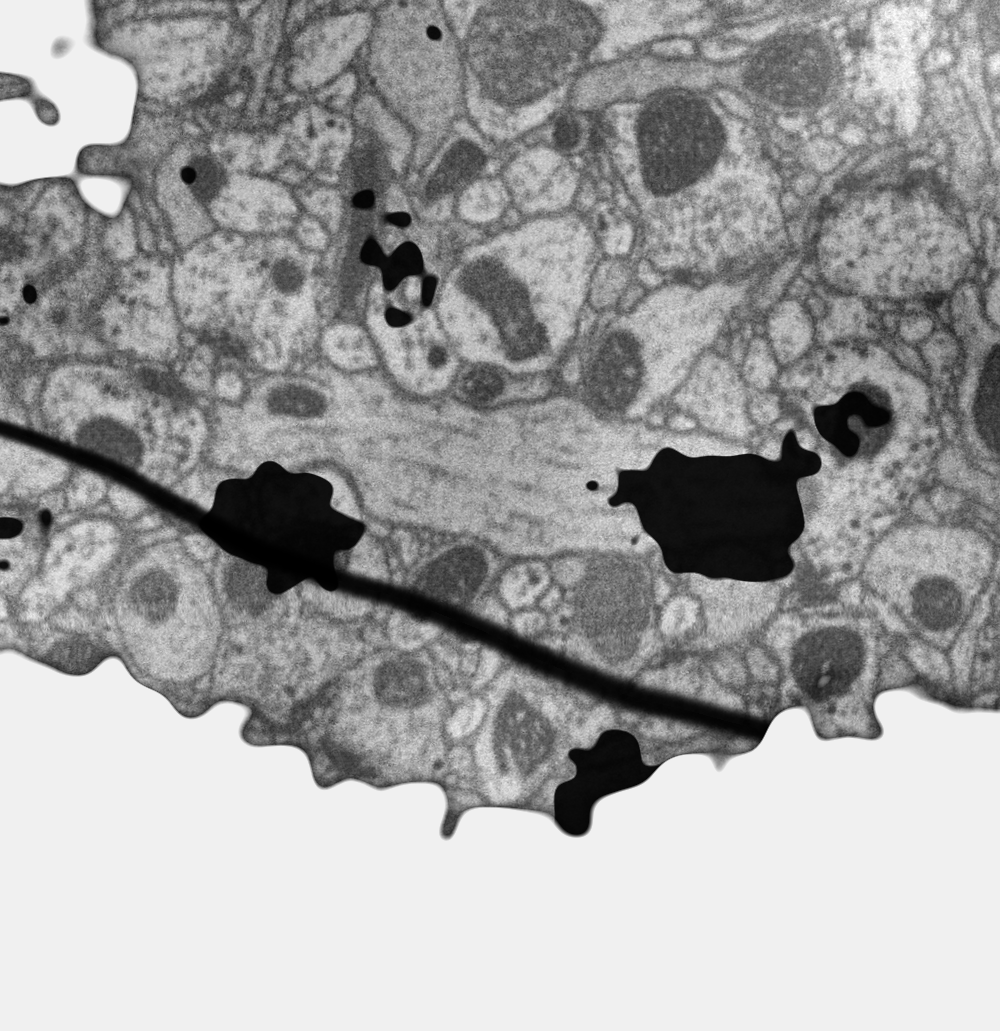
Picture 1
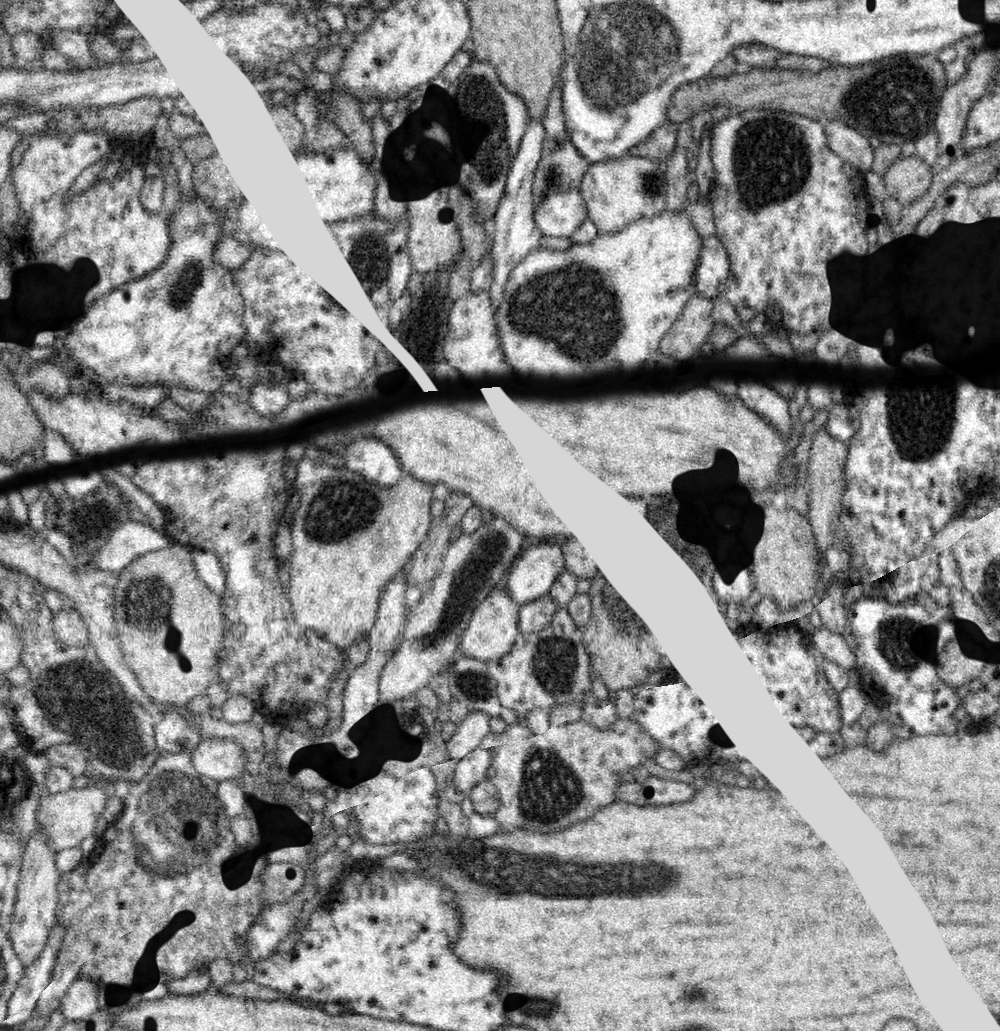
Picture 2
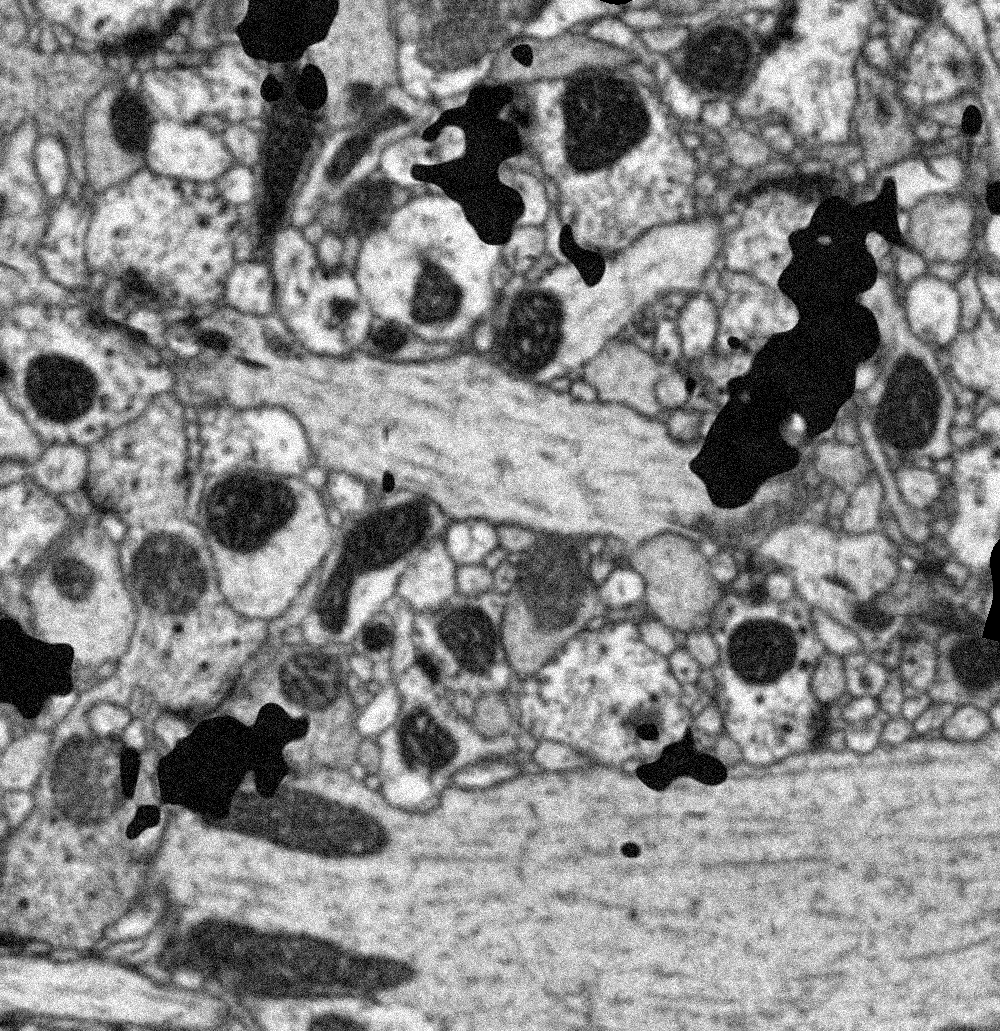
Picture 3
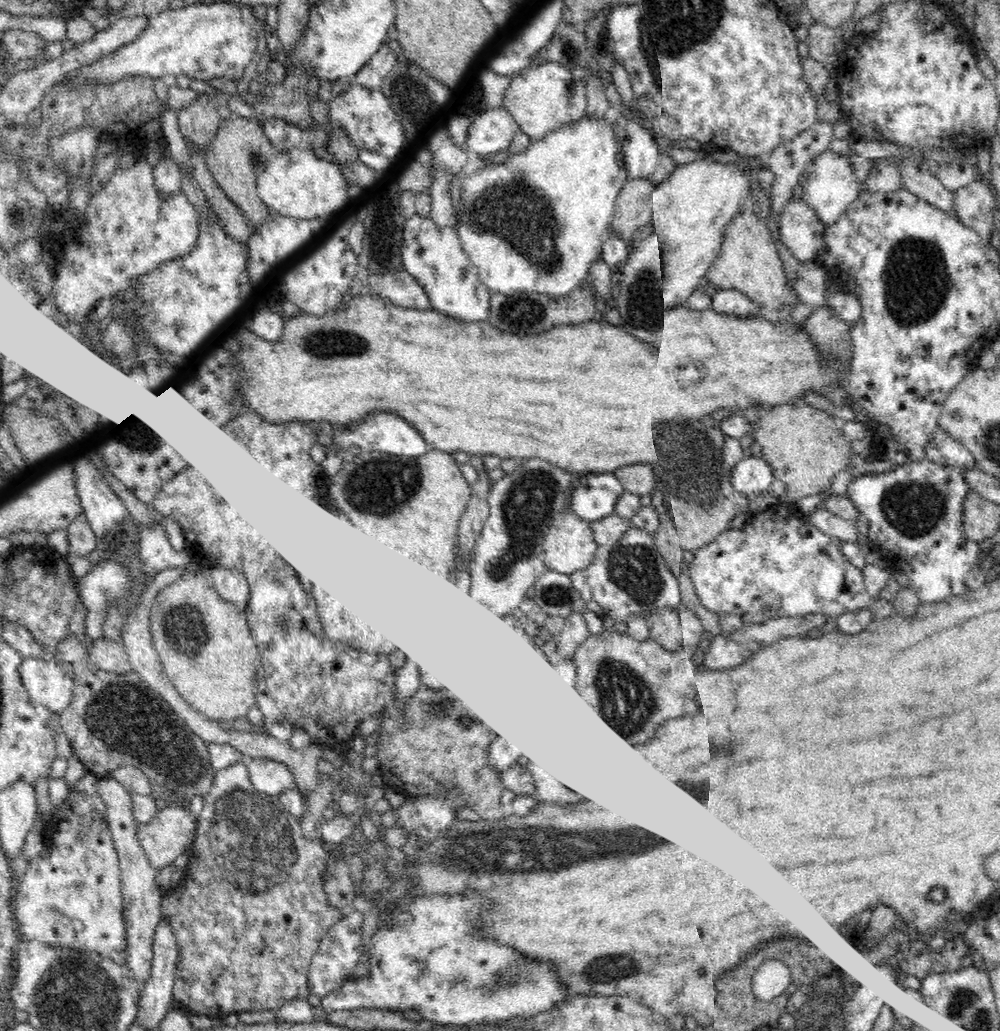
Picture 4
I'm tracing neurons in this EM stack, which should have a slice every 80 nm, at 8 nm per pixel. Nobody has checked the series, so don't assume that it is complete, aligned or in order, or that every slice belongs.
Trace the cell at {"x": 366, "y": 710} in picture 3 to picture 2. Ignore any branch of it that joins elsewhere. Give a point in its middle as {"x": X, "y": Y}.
{"x": 471, "y": 770}

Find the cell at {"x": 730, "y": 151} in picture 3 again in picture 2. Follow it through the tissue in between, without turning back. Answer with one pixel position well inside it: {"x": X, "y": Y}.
{"x": 909, "y": 179}

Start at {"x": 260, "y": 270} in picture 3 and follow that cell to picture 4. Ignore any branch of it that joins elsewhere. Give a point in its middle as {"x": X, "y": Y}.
{"x": 400, "y": 289}

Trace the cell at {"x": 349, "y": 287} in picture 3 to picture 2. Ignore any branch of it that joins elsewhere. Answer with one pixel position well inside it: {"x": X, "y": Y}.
{"x": 472, "y": 342}

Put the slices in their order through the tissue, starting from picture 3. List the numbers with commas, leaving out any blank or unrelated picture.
3, 1, 4, 2

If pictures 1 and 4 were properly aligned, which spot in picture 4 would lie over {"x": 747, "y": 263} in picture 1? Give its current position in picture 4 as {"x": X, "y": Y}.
{"x": 771, "y": 128}

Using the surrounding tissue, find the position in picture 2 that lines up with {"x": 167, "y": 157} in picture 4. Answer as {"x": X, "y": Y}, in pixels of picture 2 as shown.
{"x": 154, "y": 182}

